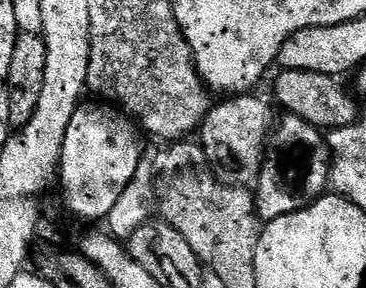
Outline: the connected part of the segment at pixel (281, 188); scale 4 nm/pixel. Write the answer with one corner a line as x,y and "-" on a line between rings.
284,113
282,117
268,141
259,181
253,190
255,207
264,223
305,209
328,193
331,186
333,159
324,131
295,114

